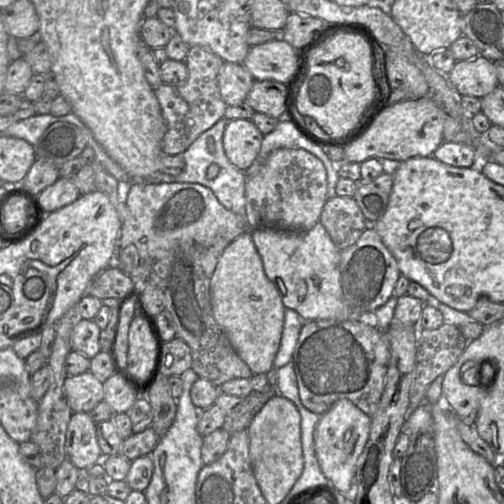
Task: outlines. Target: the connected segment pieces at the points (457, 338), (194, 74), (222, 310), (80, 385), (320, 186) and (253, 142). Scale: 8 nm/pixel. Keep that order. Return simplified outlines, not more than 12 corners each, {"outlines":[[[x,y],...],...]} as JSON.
{"outlines":[[[443,323],[419,330],[407,417],[468,341]],[[189,46],[182,85],[154,89],[167,131],[162,151],[182,154],[222,119],[223,59]],[[251,231],[212,275],[214,318],[253,375],[270,371],[285,307]],[[89,370],[67,376],[64,392],[74,413],[104,401],[103,382]],[[280,148],[246,175],[249,229],[307,231],[327,201],[310,152]],[[250,119],[230,120],[223,135],[231,163],[246,171],[263,137]]]}

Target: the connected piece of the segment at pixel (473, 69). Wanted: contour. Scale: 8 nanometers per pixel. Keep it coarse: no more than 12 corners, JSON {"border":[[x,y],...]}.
{"border":[[457,61],[447,78],[462,96],[482,98],[499,86],[494,63]]}

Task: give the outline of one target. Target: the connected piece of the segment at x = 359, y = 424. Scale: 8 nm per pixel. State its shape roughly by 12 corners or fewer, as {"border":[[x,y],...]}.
{"border":[[336,401],[315,431],[319,466],[350,494],[371,417]]}

